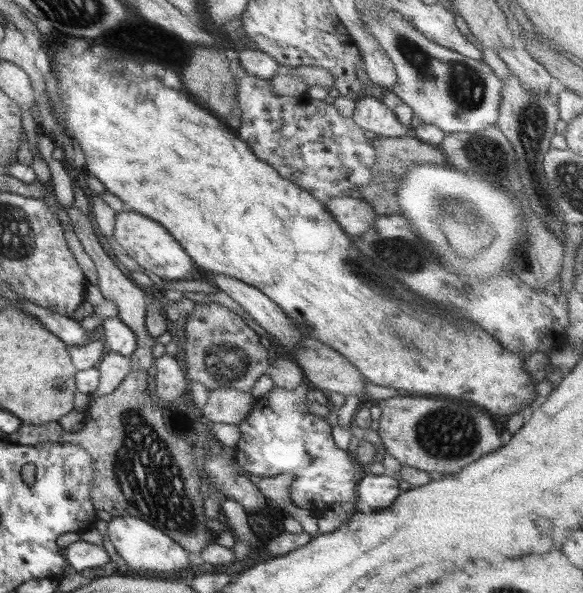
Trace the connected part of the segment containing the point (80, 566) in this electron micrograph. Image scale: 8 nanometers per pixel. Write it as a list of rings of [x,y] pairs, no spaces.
[[[83,539],[69,544],[66,549],[65,558],[77,573],[86,569],[95,570],[110,560],[109,554],[105,551],[106,547],[85,542]]]

